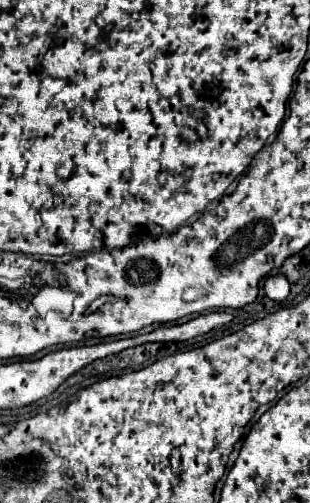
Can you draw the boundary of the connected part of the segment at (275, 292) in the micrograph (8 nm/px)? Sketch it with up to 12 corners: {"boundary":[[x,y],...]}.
{"boundary":[[284,275],[264,281],[266,295],[282,301],[290,293],[290,283]]}

